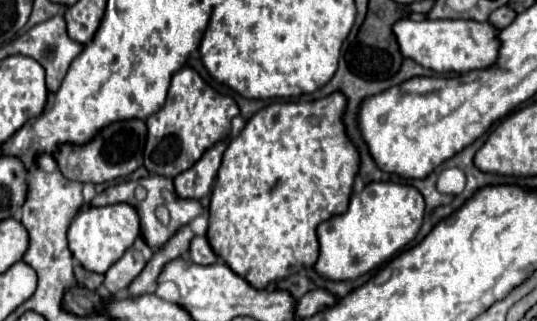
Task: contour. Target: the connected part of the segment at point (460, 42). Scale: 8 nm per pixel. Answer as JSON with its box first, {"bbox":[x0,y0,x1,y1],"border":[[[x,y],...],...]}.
{"bbox":[393,20,499,74],"border":[[[399,20],[393,24],[399,50],[405,58],[429,68],[433,72],[465,74],[473,68],[487,68],[495,64],[499,52],[497,30],[489,22],[475,20]]]}

